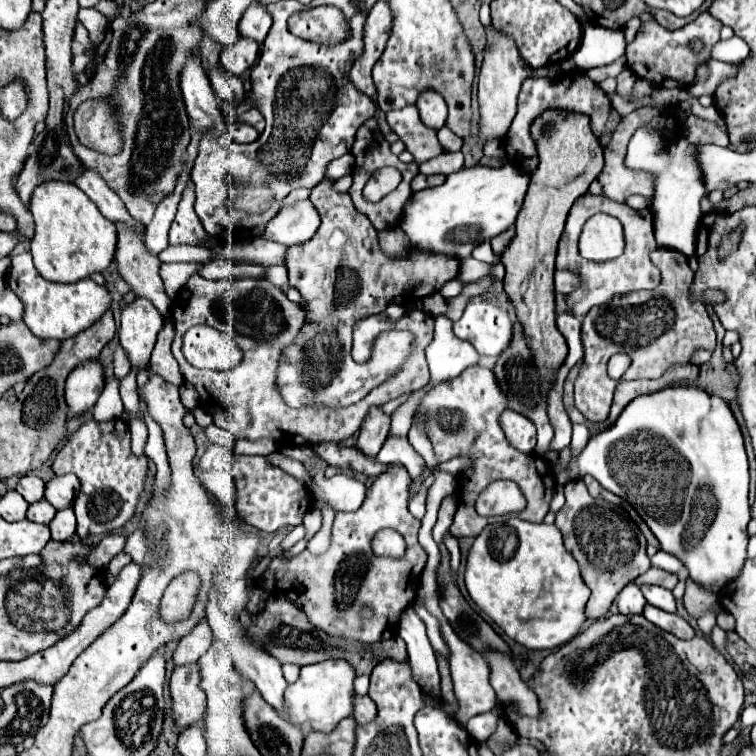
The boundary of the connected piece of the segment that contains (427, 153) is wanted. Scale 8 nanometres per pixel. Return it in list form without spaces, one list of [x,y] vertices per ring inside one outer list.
[[[416,106],[388,112],[386,118],[388,118],[390,128],[406,144],[406,150],[410,150],[410,154],[414,154],[416,164],[422,164],[422,162],[444,152],[438,138],[436,138],[436,130],[426,128],[420,122]]]

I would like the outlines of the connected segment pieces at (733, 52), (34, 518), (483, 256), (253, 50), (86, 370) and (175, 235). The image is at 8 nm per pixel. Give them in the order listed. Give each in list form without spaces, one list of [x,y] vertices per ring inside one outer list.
[[[720,40],[712,52],[710,58],[714,60],[722,60],[722,62],[732,62],[732,64],[740,64],[742,60],[748,58],[748,44],[744,40]]]
[[[40,500],[40,502],[34,502],[30,504],[28,508],[28,520],[30,522],[40,522],[40,524],[50,524],[50,520],[54,518],[56,510],[50,508],[50,504],[46,504],[46,500]]]
[[[484,242],[484,244],[476,246],[474,252],[472,252],[472,256],[474,256],[476,260],[484,260],[484,262],[488,264],[496,258],[492,248],[490,248],[490,242]]]
[[[238,38],[238,42],[232,48],[224,48],[222,50],[220,64],[232,76],[240,76],[254,64],[254,60],[258,56],[258,50],[260,50],[258,42],[254,42],[250,38]]]
[[[98,360],[94,364],[80,364],[70,372],[66,380],[66,404],[68,404],[68,420],[86,414],[98,400],[104,388],[104,368]]]
[[[188,184],[170,228],[170,244],[204,246],[204,242],[208,240],[208,234],[202,228],[202,222],[198,220],[192,204],[194,204],[194,184]]]

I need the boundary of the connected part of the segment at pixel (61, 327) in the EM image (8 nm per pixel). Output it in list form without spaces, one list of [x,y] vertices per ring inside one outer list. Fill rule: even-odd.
[[[22,252],[18,256],[12,256],[12,268],[8,276],[8,284],[12,292],[22,300],[24,304],[24,322],[38,338],[56,338],[66,340],[76,336],[78,332],[90,328],[102,314],[110,308],[112,296],[104,286],[98,286],[90,278],[82,278],[74,284],[54,284],[48,280],[42,280],[38,270],[34,268],[30,252]]]

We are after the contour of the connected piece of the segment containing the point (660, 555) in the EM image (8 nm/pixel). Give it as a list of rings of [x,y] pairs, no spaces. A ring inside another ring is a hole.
[[[658,550],[652,558],[652,566],[658,566],[658,568],[662,568],[662,570],[668,570],[670,573],[678,574],[682,568],[684,568],[684,564],[676,558],[676,556],[670,556],[670,554],[666,554],[664,550]]]

